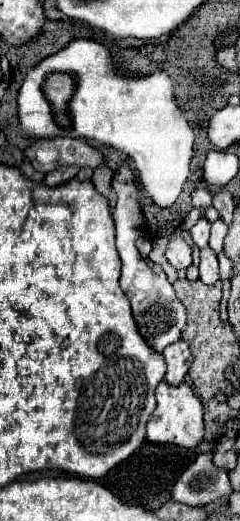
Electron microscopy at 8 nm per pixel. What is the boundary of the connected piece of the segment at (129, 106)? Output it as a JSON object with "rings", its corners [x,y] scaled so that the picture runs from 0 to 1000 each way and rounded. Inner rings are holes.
{"rings":[[[308,75],[258,98],[183,109],[183,117],[133,129],[108,148],[117,152],[100,152],[75,175],[75,228],[117,271],[325,263],[475,282],[533,301],[533,313],[575,332],[583,359],[642,393],[725,393],[792,336],[808,251],[767,228],[767,217],[725,186],[717,155],[683,136],[658,132],[608,148],[500,144],[483,140],[475,113],[433,86],[375,75]],[[217,136],[292,136],[317,148],[317,171],[292,190],[283,217],[300,240],[283,248],[233,240],[217,205],[175,179],[175,155],[192,140]]]}

